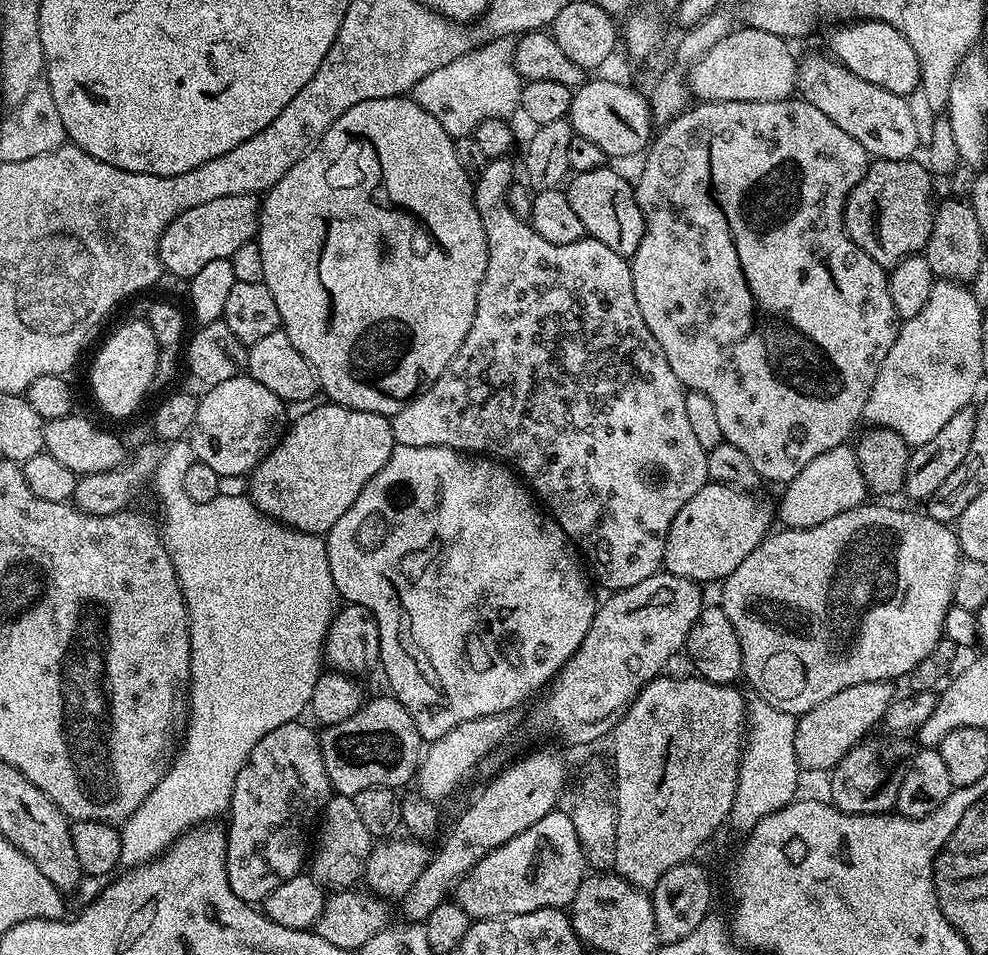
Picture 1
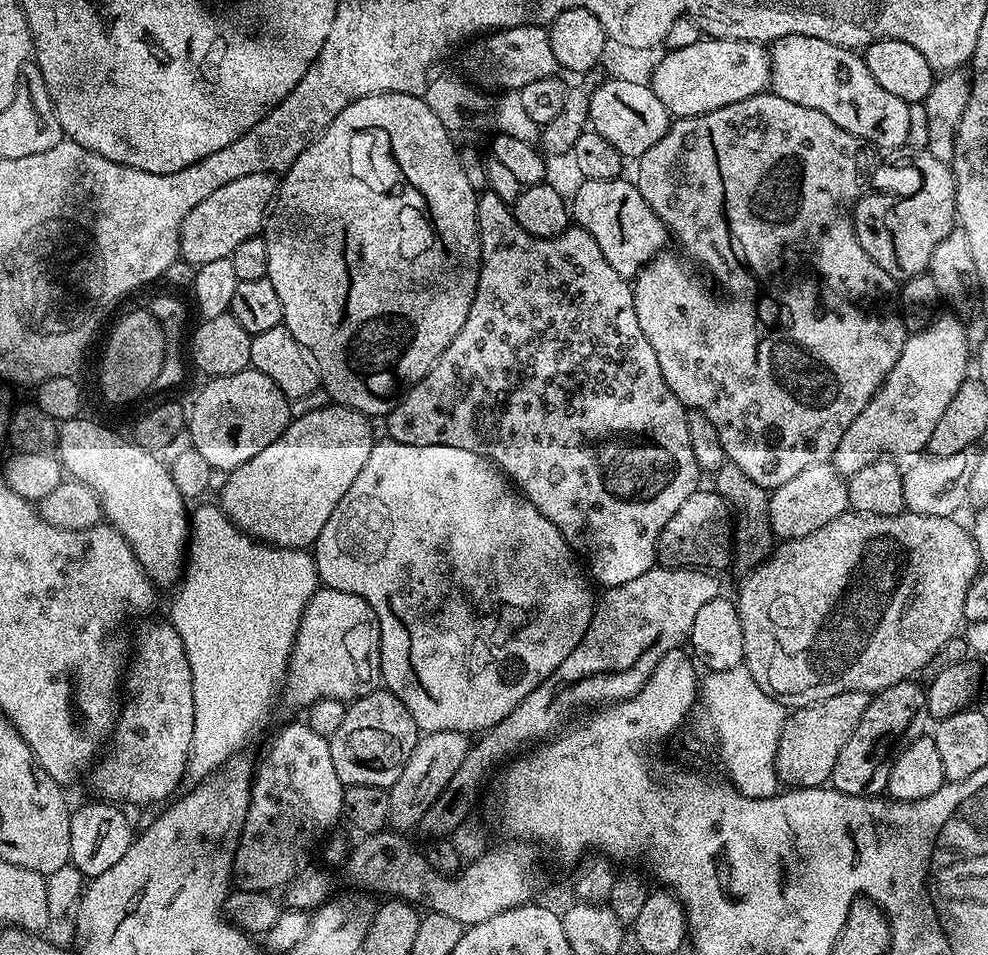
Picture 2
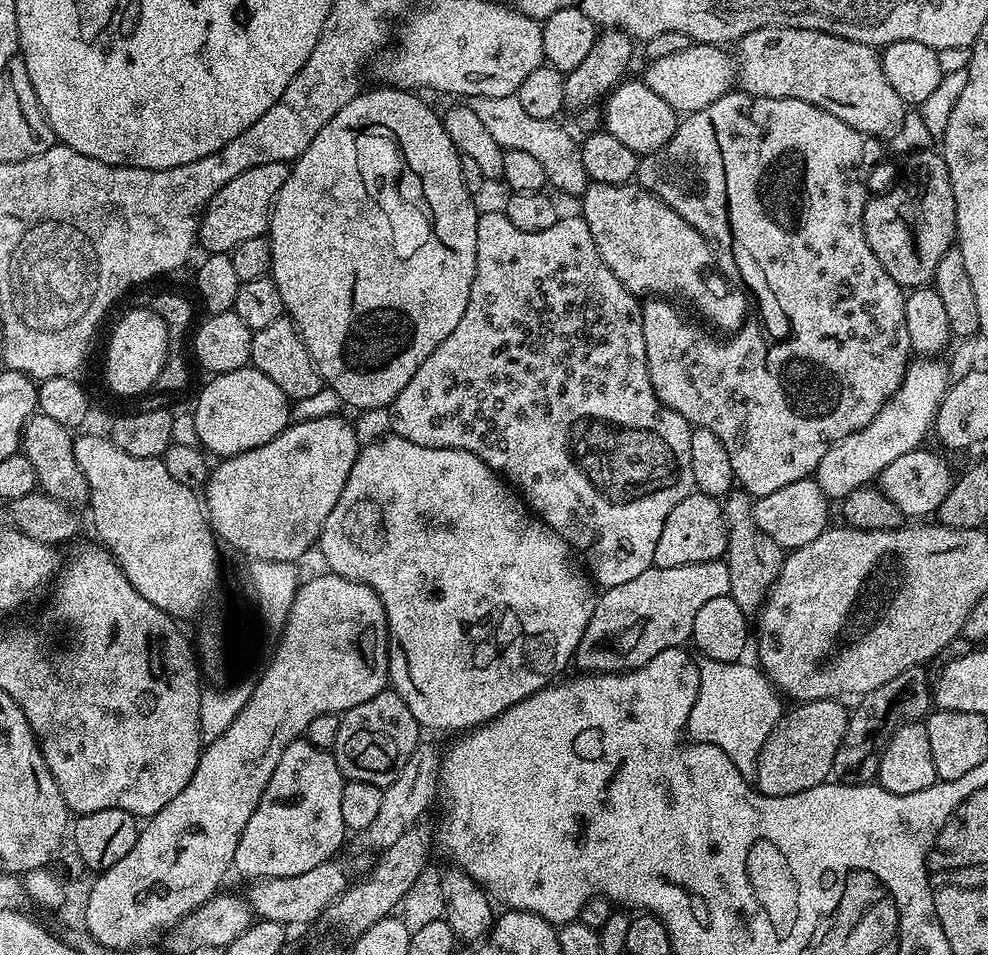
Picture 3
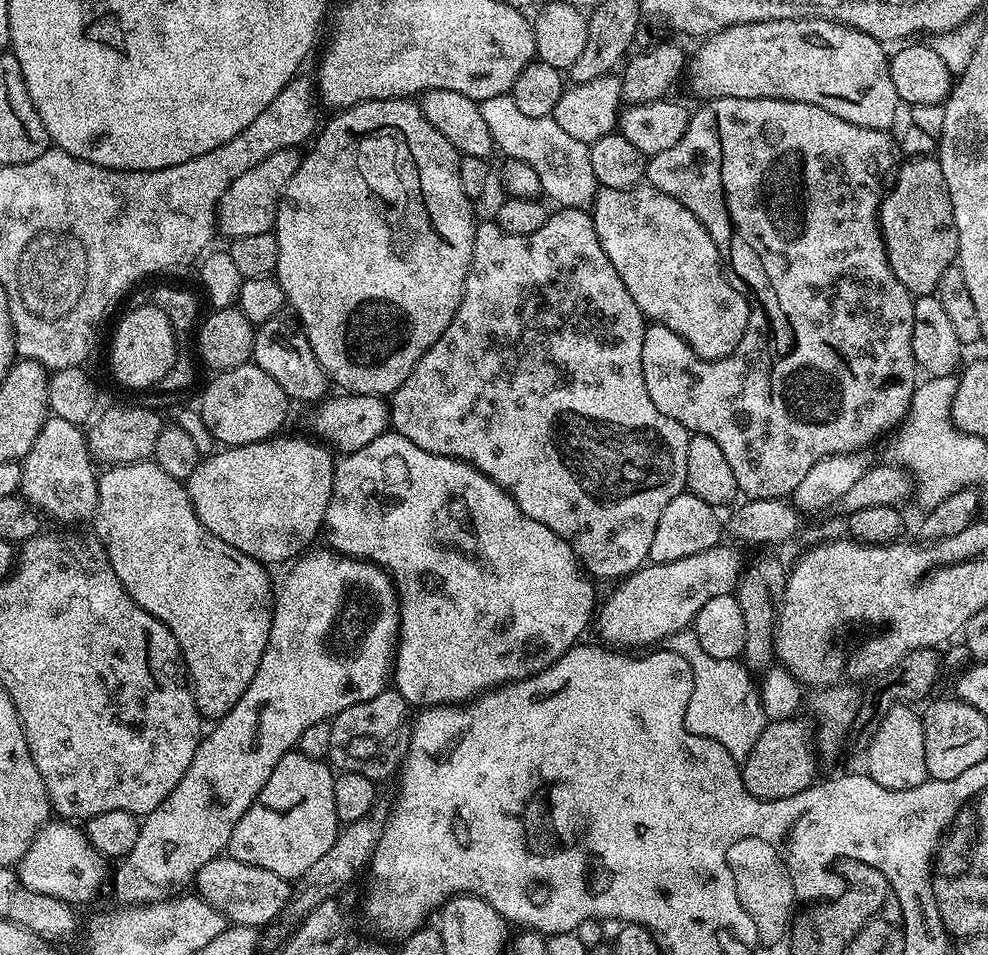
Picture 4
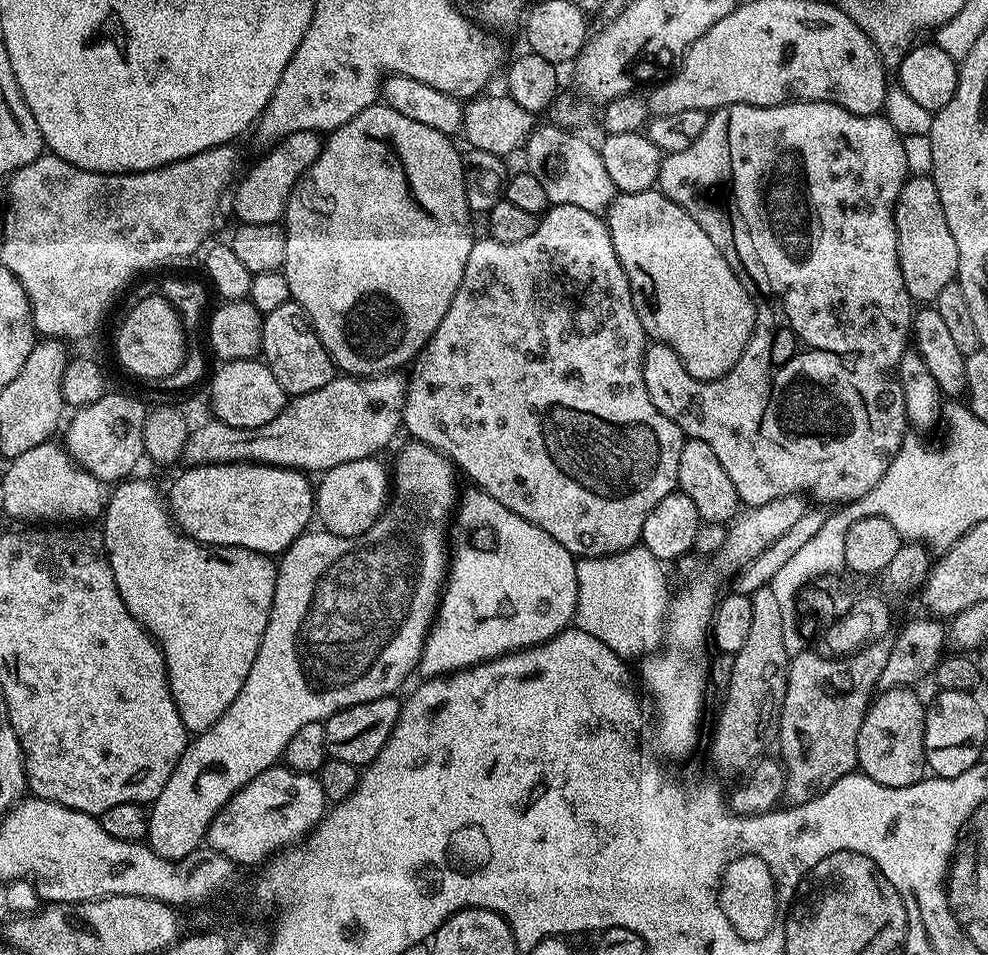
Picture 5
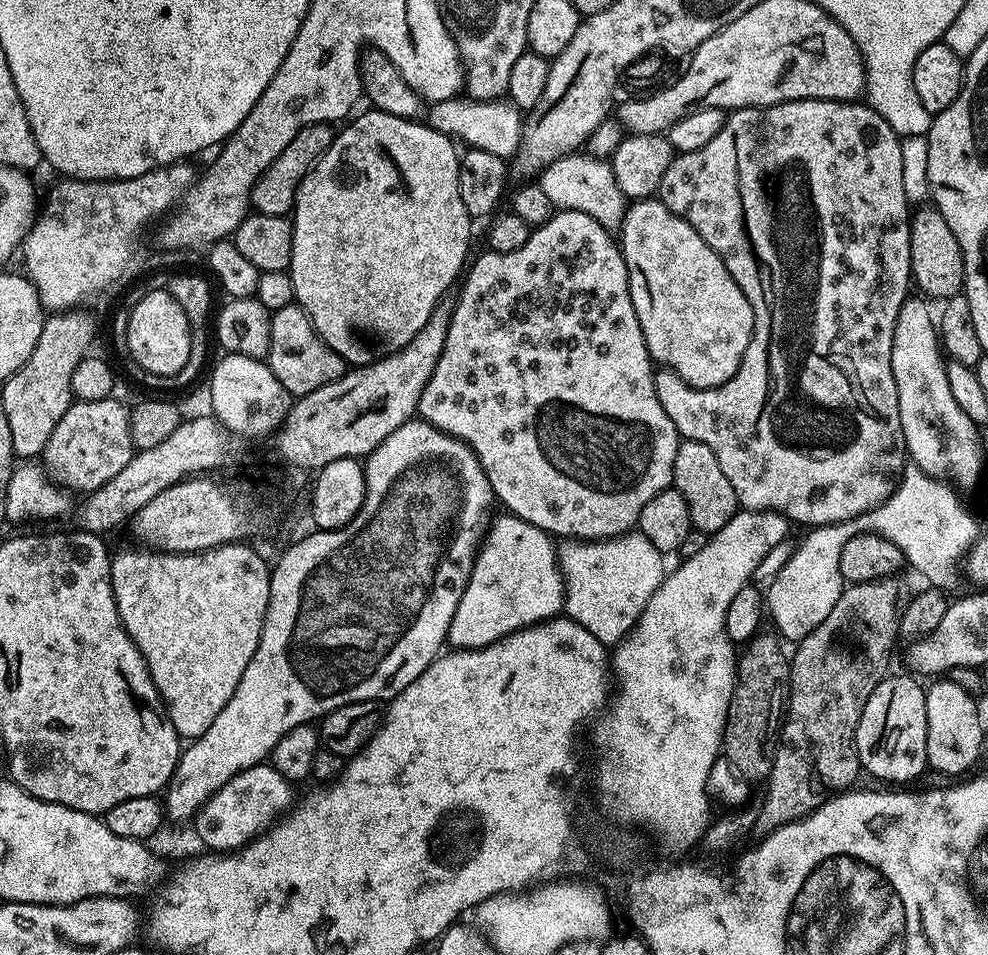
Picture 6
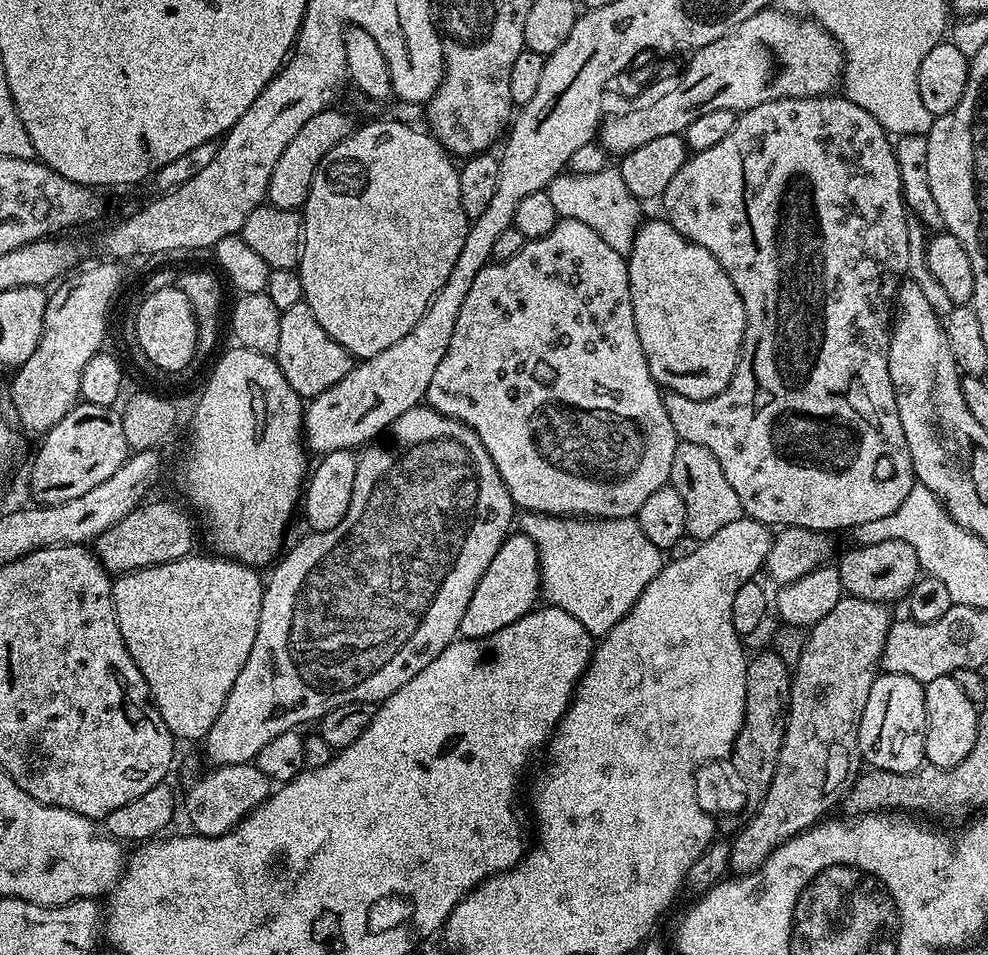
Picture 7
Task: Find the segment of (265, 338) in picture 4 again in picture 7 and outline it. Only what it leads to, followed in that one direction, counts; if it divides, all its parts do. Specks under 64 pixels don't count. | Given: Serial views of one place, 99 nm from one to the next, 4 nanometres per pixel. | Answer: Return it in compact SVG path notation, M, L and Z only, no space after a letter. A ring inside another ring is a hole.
M301 302L298 306L290 306L290 310L281 312L281 325L278 333L278 350L274 357L276 364L282 370L286 382L294 386L301 398L311 398L330 390L354 366L354 357L344 349L322 326L318 326L318 318L310 310L310 306Z

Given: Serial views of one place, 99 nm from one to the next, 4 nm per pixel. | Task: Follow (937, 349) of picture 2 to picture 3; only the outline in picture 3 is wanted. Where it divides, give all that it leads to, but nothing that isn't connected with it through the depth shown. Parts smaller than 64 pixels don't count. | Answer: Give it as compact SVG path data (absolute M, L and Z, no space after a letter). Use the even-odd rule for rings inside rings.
M916 358L909 363L908 369L906 370L906 374L904 375L904 381L902 382L902 386L898 386L898 390L890 397L890 399L884 403L882 406L882 410L880 413L873 418L866 427L862 430L858 430L854 434L850 434L846 438L842 438L837 442L837 444L833 444L830 450L826 450L826 454L824 457L818 462L818 466L816 467L816 471L814 473L814 479L816 484L823 490L824 495L828 497L829 501L832 502L840 502L843 501L845 496L848 496L854 490L858 490L859 488L871 485L873 481L879 477L879 474L882 470L886 470L886 466L890 466L890 462L894 462L894 458L902 458L902 454L910 454L914 449L921 447L925 443L924 435L929 435L930 429L933 427L934 421L936 419L936 411L940 409L940 400L944 397L944 393L948 391L948 385L950 383L948 372L946 369L940 365L941 361L936 358Z

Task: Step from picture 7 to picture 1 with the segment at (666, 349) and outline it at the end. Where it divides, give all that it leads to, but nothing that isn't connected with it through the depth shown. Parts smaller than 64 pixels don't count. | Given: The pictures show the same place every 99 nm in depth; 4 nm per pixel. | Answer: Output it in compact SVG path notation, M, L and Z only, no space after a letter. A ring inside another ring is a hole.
M605 166L598 170L575 173L567 181L566 191L571 208L578 213L578 219L591 239L610 246L610 250L614 250L614 254L619 256L630 258L635 254L638 242L642 242L644 237L644 219L631 179L619 176L612 166Z

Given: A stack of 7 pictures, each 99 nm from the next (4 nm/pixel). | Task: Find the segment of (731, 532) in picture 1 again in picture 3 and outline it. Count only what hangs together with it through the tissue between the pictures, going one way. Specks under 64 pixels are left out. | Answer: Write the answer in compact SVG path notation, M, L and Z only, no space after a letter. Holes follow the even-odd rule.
M693 490L666 517L666 526L654 550L654 565L657 568L686 566L698 562L721 559L728 551L728 526L724 522L724 509L715 496Z

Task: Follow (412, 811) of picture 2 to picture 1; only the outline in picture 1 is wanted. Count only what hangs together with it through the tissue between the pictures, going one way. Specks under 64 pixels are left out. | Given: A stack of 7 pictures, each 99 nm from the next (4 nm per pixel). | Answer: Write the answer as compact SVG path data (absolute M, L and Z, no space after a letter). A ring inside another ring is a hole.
M513 710L511 712L499 712L482 718L474 718L470 722L462 722L454 726L442 738L431 741L427 745L417 768L414 777L415 787L426 799L435 802L442 802L446 799L468 775L477 769L480 761L489 755L496 747L507 738L508 732L516 728L516 723L520 720L521 713Z

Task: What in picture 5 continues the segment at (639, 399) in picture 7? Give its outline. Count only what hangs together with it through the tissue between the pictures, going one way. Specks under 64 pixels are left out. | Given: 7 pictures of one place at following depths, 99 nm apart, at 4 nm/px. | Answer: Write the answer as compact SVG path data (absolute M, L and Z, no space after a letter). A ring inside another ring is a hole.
M553 204L547 212L539 217L534 234L530 234L530 238L524 239L523 242L498 242L497 240L487 238L477 239L473 243L470 250L470 258L466 262L464 277L454 294L454 298L450 302L450 310L446 310L446 318L442 318L442 322L438 322L438 330L434 330L434 334L428 340L428 345L412 361L410 365L412 373L407 373L404 390L403 431L405 433L408 431L412 435L409 437L413 441L430 446L434 451L441 452L443 456L448 457L457 469L460 469L462 472L464 470L465 474L472 479L471 483L479 488L480 491L490 494L490 498L502 502L502 506L514 510L519 516L526 518L530 523L537 524L539 528L546 530L546 534L550 534L550 538L562 542L562 546L566 546L566 550L570 550L572 556L577 558L585 556L614 556L619 552L627 551L628 548L637 547L641 543L640 535L642 534L642 528L646 526L646 516L654 510L654 506L658 506L658 502L662 502L662 498L666 498L671 492L677 491L678 462L682 458L682 446L686 439L684 431L674 422L670 422L670 418L666 418L666 414L662 414L658 410L658 406L654 406L654 402L650 402L650 394L646 390L646 382L642 374L645 347L644 327L634 310L630 282L618 262L618 254L614 250L614 242L610 238L610 230L607 223L597 213L590 210L581 210L579 206Z

